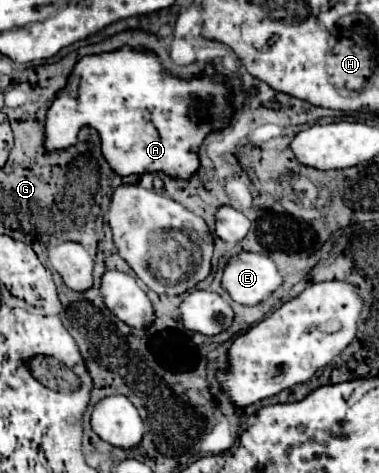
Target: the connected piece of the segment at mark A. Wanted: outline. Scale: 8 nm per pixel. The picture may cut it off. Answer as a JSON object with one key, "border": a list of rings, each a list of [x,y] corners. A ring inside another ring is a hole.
{"border":[[[121,46],[113,52],[83,56],[75,62],[65,88],[61,88],[55,94],[51,106],[47,108],[43,148],[47,152],[67,150],[79,142],[77,140],[79,130],[89,126],[89,128],[97,130],[97,134],[101,138],[101,154],[103,154],[103,158],[107,158],[111,170],[115,170],[115,174],[131,176],[131,174],[139,174],[139,172],[163,172],[171,178],[187,180],[187,178],[195,176],[199,170],[197,152],[199,152],[201,142],[211,134],[209,126],[215,122],[215,116],[219,114],[219,110],[227,108],[225,92],[219,88],[219,84],[223,80],[225,80],[225,76],[217,74],[213,64],[207,64],[199,76],[195,76],[191,80],[183,80],[183,78],[167,72],[161,64],[161,58],[153,50],[145,50],[145,48]],[[193,100],[197,100],[197,116],[199,114],[207,114],[207,116],[199,116],[197,120],[191,118]]]}

